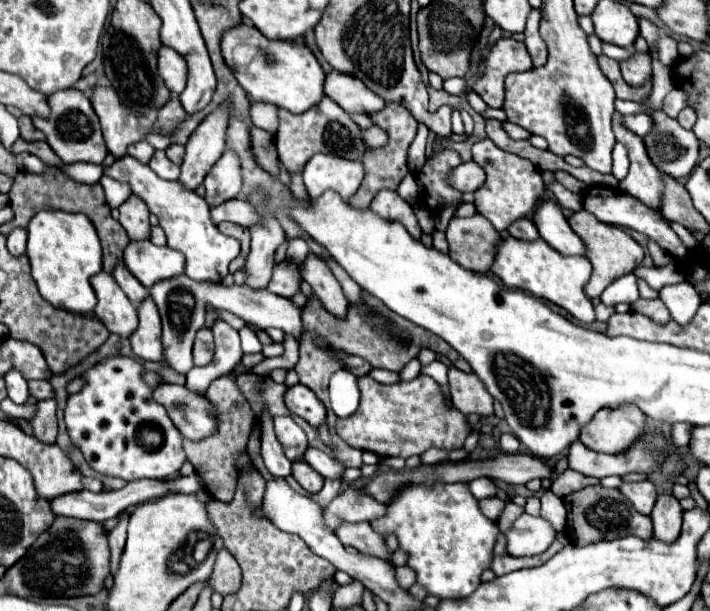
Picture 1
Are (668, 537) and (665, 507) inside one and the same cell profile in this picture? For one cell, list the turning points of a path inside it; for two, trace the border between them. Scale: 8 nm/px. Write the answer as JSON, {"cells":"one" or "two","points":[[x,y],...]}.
{"cells":"one","points":[[670,522]]}

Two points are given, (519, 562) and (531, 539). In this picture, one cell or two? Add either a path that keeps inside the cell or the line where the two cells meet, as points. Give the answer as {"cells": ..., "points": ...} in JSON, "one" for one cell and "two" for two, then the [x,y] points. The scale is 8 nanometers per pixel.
{"cells":"two","points":[[507,554],[512,555],[513,557],[532,557],[533,555],[540,555],[549,548],[549,545],[553,544],[553,541],[556,540]]}

